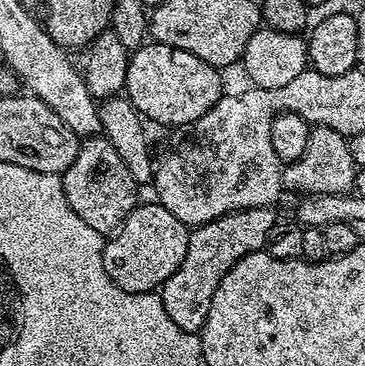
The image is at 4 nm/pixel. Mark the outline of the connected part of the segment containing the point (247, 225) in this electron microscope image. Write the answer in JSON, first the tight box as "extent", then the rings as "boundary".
{"extent":[159,207,278,335],"boundary":[[[252,207],[190,230],[183,265],[179,265],[179,269],[175,269],[175,273],[171,273],[171,277],[167,277],[165,284],[159,288],[163,309],[167,309],[167,317],[171,317],[179,329],[195,335],[205,328],[219,281],[223,281],[223,277],[227,277],[227,273],[231,273],[231,269],[243,261],[243,257],[262,250],[270,242],[278,226],[275,212],[273,207]]]}

